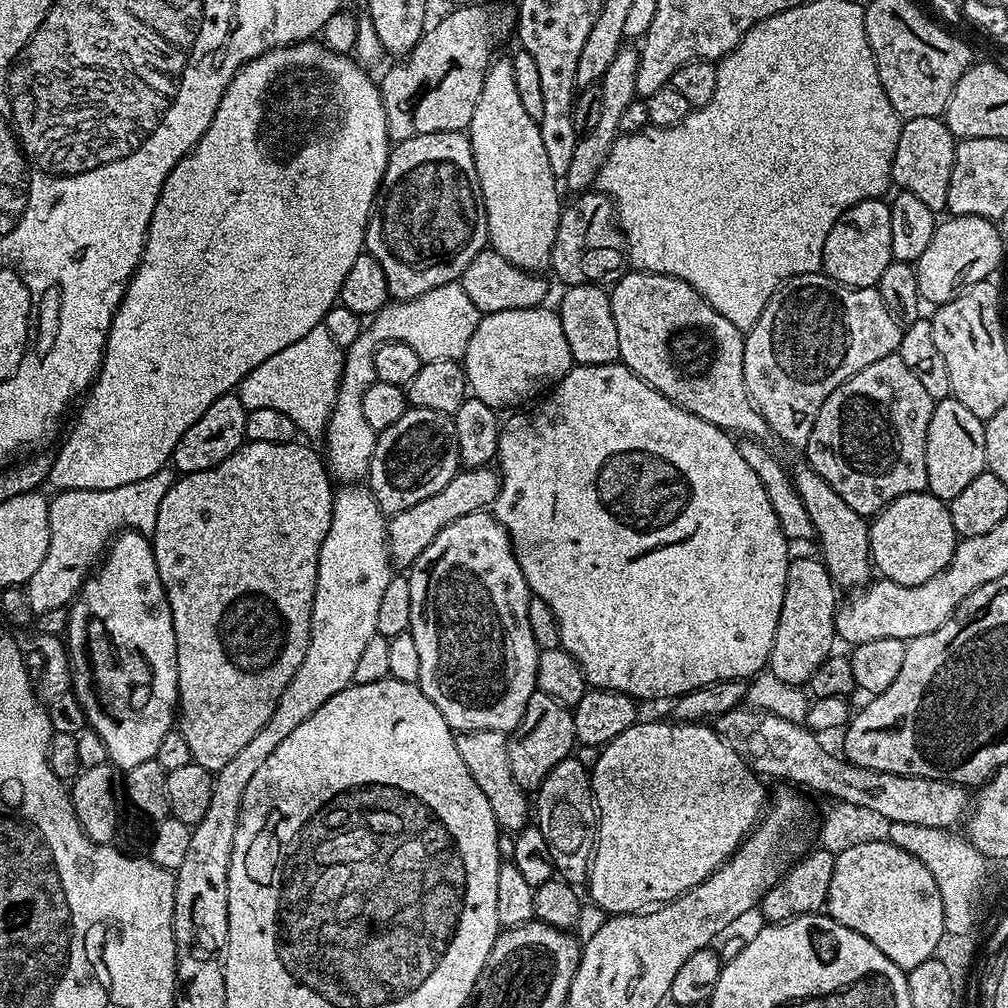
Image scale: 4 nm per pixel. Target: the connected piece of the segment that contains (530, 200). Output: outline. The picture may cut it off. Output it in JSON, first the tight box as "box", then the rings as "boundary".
{"box":[466,59,562,273],"boundary":[[[493,59],[486,74],[486,82],[482,82],[482,94],[478,98],[478,106],[474,106],[474,118],[467,126],[466,135],[472,142],[474,166],[484,199],[488,219],[488,244],[495,252],[502,254],[506,262],[514,262],[514,266],[524,268],[527,272],[539,273],[544,270],[540,268],[547,269],[552,259],[554,238],[558,234],[562,211],[561,189],[558,187],[558,177],[554,170],[550,170],[550,161],[546,159],[546,146],[542,142],[539,123],[530,118],[530,114],[526,114],[526,109],[518,98],[511,59]]]}

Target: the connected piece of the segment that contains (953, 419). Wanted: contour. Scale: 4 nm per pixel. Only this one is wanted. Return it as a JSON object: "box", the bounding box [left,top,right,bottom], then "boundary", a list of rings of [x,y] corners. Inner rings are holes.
{"box":[926,398,986,502],"boundary":[[[954,398],[935,401],[932,417],[930,418],[930,430],[926,430],[926,478],[928,479],[927,491],[939,500],[951,502],[978,478],[986,470],[986,434],[984,433],[985,421],[978,418],[971,410],[966,410],[962,402]]]}

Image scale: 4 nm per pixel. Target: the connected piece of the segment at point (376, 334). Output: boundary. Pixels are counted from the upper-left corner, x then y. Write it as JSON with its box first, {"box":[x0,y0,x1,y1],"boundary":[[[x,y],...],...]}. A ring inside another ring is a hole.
{"box":[322,282,481,486],"boundary":[[[457,282],[434,286],[434,290],[426,290],[426,294],[418,294],[418,298],[413,300],[389,302],[371,317],[364,331],[358,334],[354,346],[345,351],[344,373],[338,386],[336,404],[332,408],[328,427],[322,437],[328,471],[341,485],[352,486],[363,481],[368,475],[370,458],[374,454],[378,434],[368,425],[366,417],[362,414],[362,394],[366,394],[366,390],[370,390],[370,386],[377,379],[374,374],[376,347],[397,340],[412,344],[414,350],[418,350],[418,354],[426,362],[463,361],[466,346],[470,346],[470,337],[474,334],[481,315],[474,302],[470,302],[466,290],[462,290],[462,286]]]}

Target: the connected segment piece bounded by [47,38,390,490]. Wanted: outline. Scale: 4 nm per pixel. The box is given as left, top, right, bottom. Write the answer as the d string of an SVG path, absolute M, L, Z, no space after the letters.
M311 38L309 40L299 40L297 44L284 44L280 48L272 48L268 52L263 52L260 56L256 56L250 62L242 65L234 74L234 78L226 86L226 90L222 94L222 100L218 102L218 108L214 110L214 118L210 122L210 126L206 126L206 132L202 134L200 141L170 170L170 174L158 194L158 202L154 206L154 214L150 218L150 226L146 234L144 253L138 262L138 266L132 272L128 288L124 292L124 297L118 306L118 310L112 315L112 325L106 338L104 357L100 363L100 373L96 375L95 380L92 381L92 387L88 389L83 397L83 400L85 399L84 405L81 406L80 413L77 414L76 421L73 422L72 429L69 430L68 437L64 440L64 445L58 450L55 449L52 457L52 473L49 474L47 483L49 485L53 484L53 489L78 490L79 488L85 488L86 490L106 490L114 486L130 486L130 482L142 482L142 478L150 478L150 474L154 474L171 461L174 446L178 446L178 438L182 438L182 434L186 434L186 430L190 430L190 426L194 426L194 422L198 422L198 418L202 418L202 414L206 414L206 410L210 410L210 402L229 395L239 385L241 378L246 374L250 374L250 370L254 370L254 366L262 366L262 362L266 362L266 358L270 358L270 354L278 354L278 350L286 350L286 346L306 338L306 334L310 334L310 330L323 325L325 314L339 301L342 282L346 282L346 273L350 270L350 266L354 266L354 258L358 258L365 251L364 235L366 234L366 226L372 213L372 206L376 203L376 194L380 190L380 183L384 177L390 151L386 110L382 106L377 81L375 79L371 80L351 60L352 58L351 55L330 50L319 39Z

